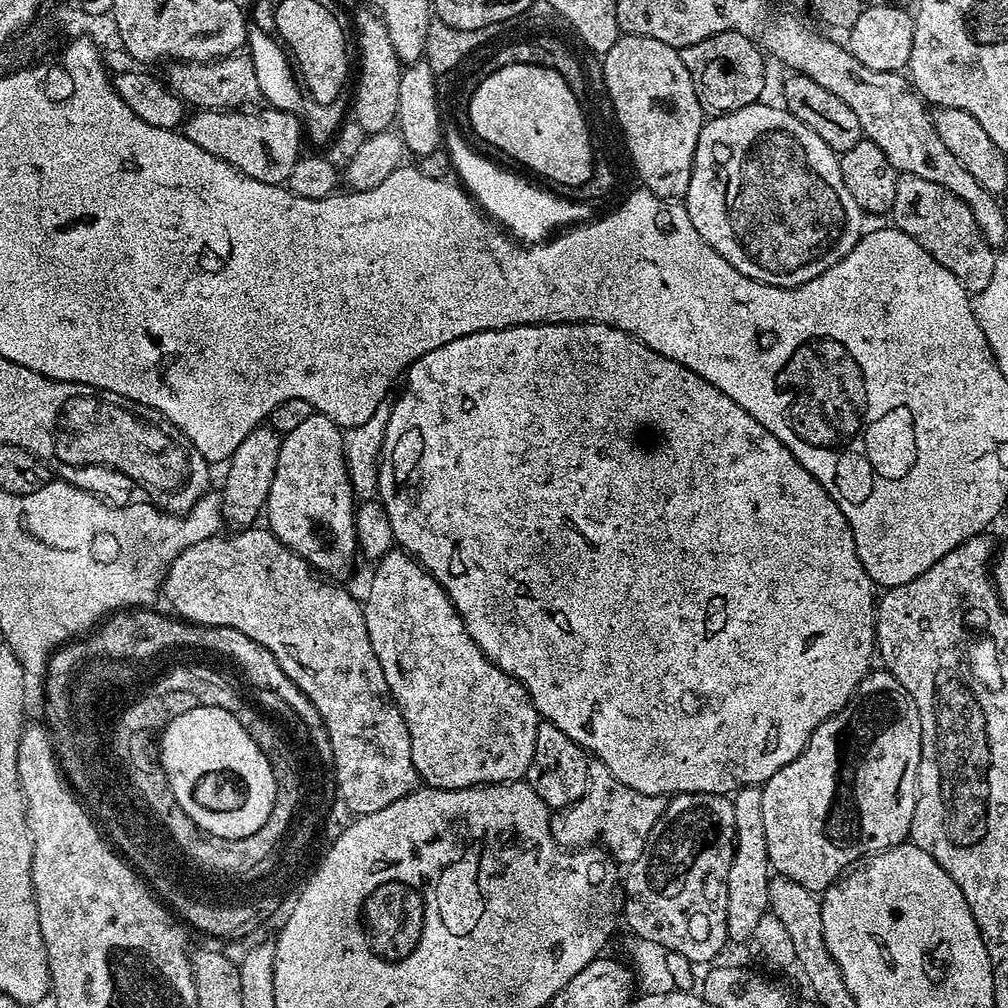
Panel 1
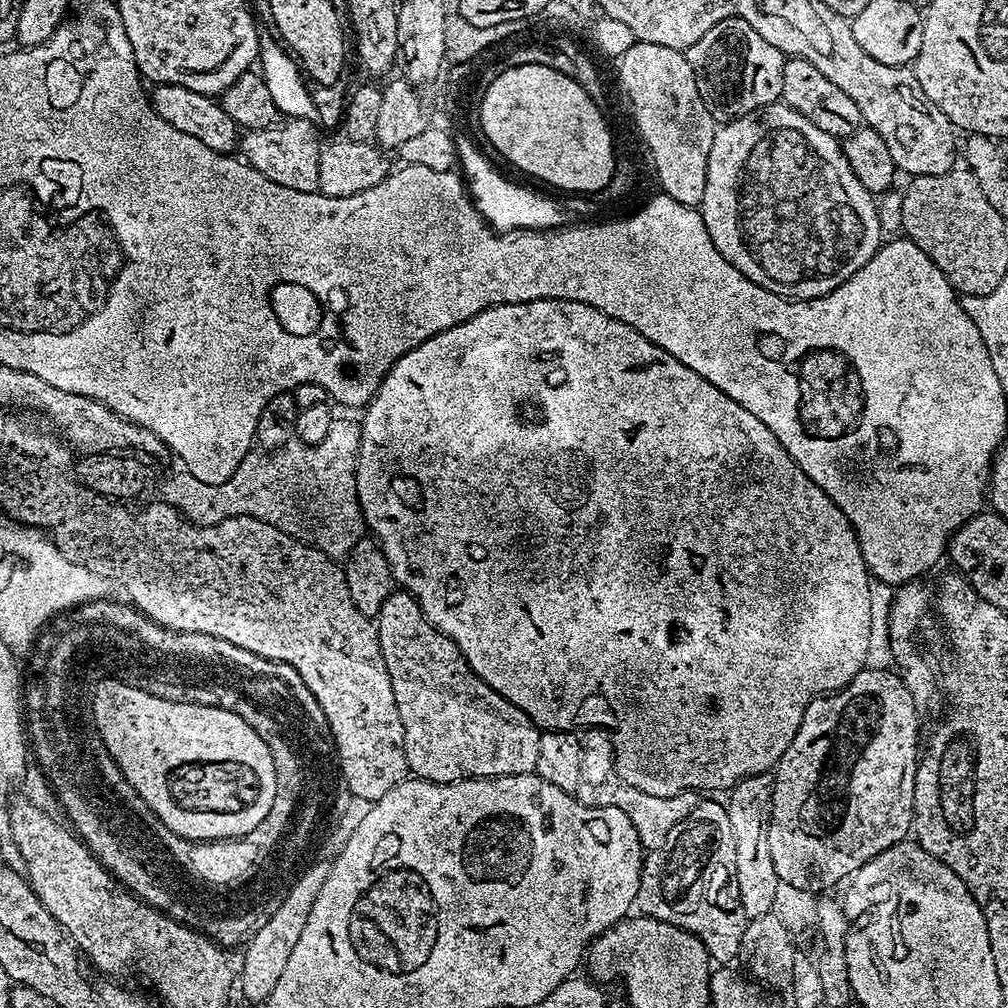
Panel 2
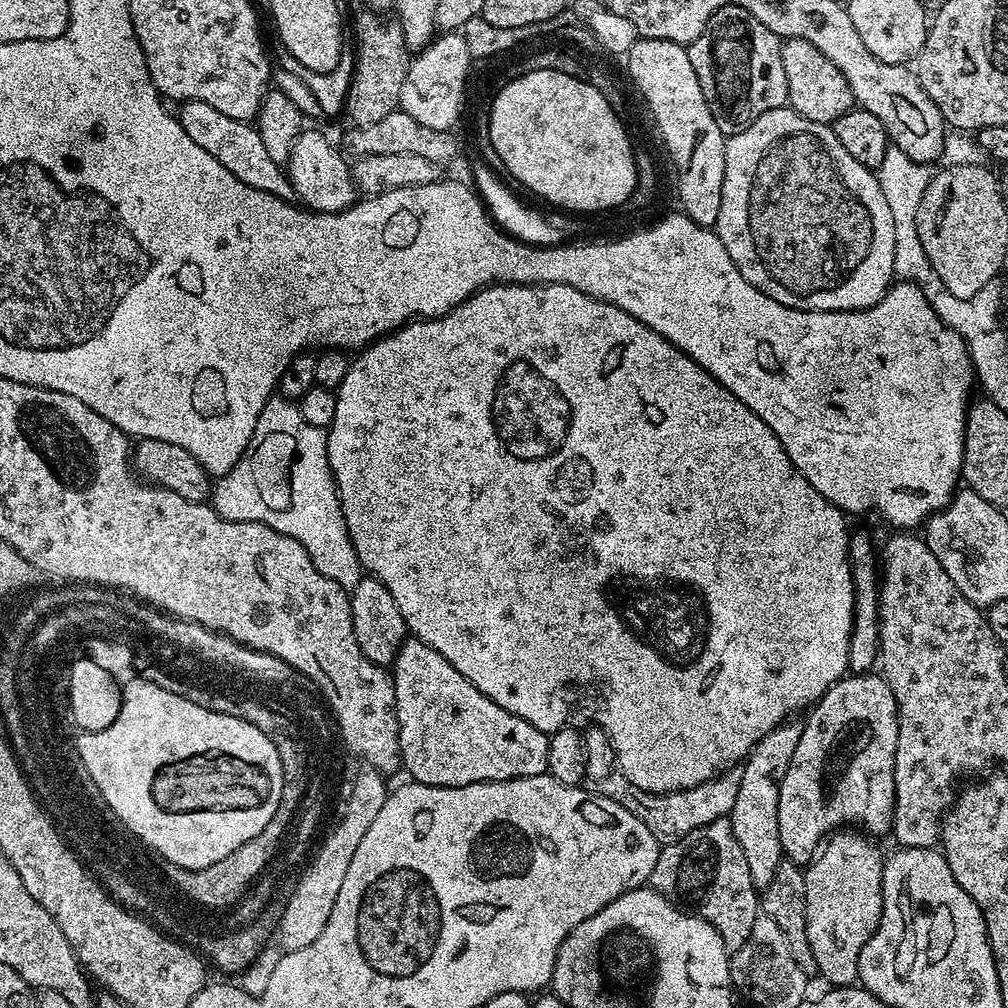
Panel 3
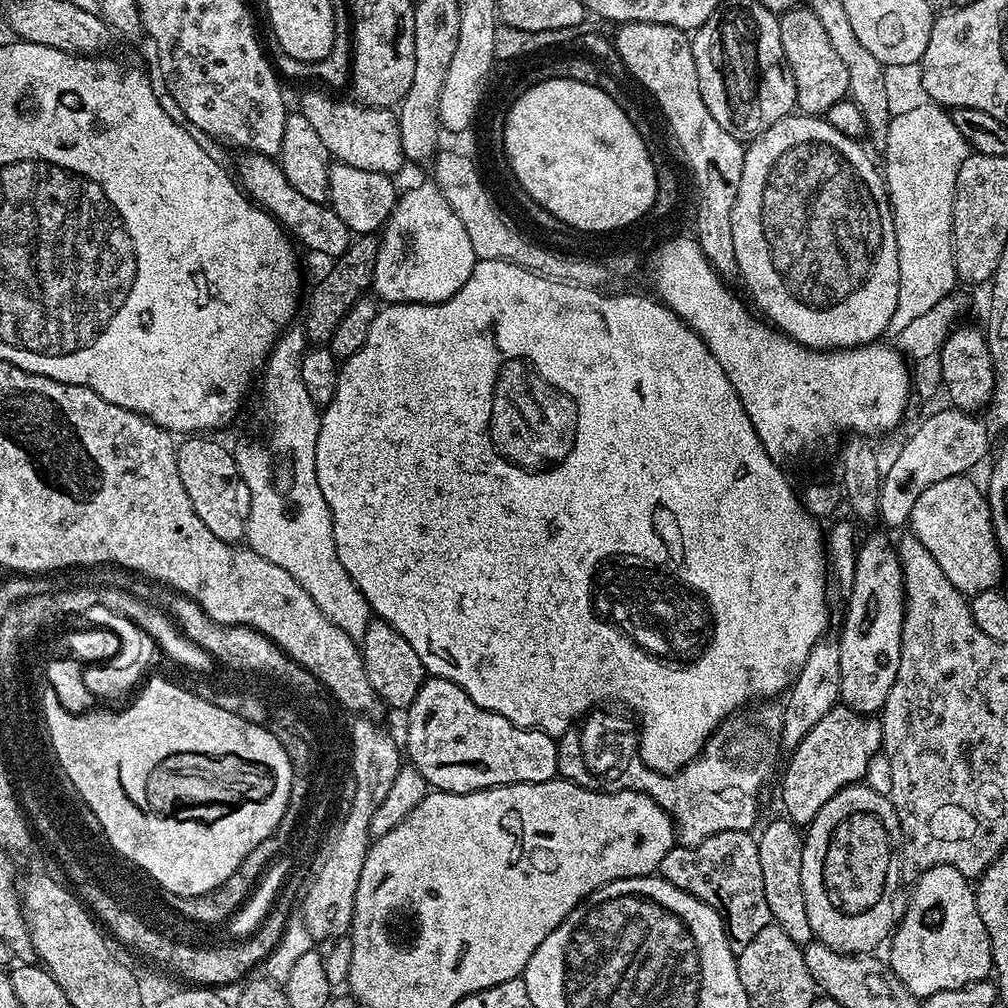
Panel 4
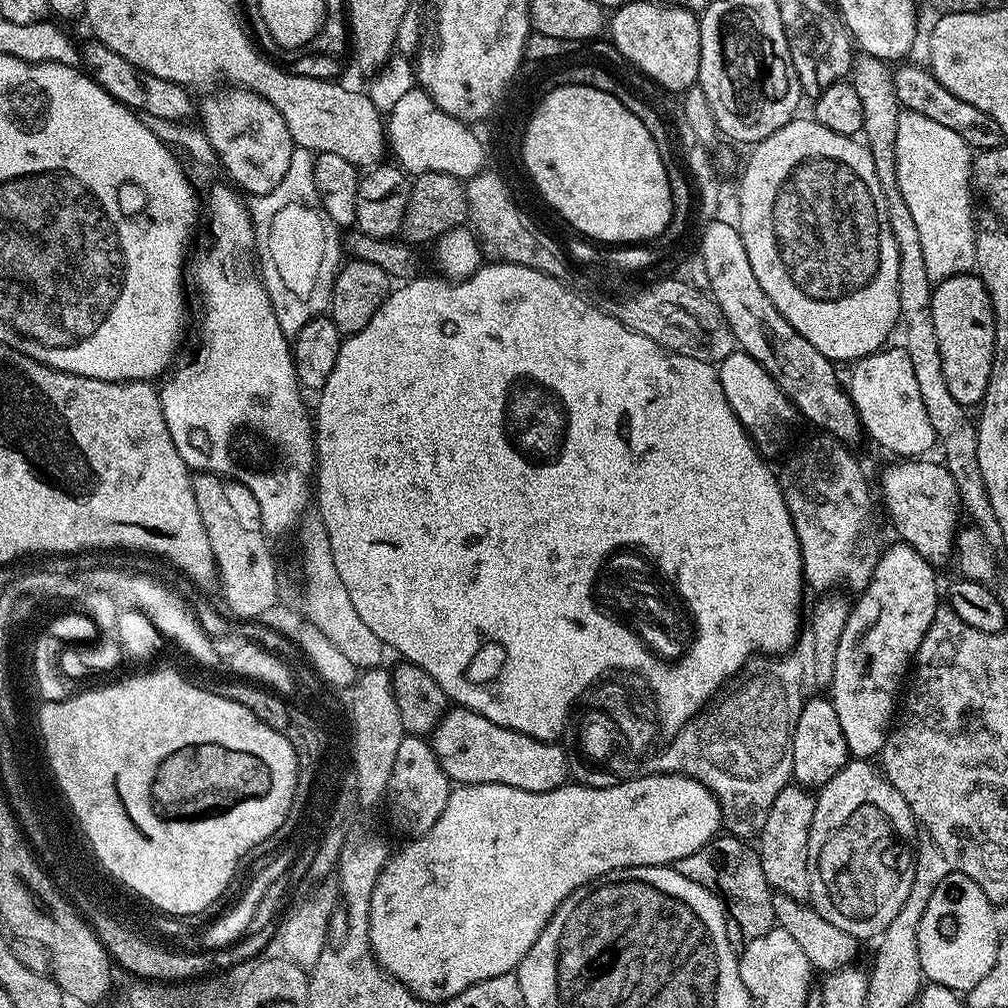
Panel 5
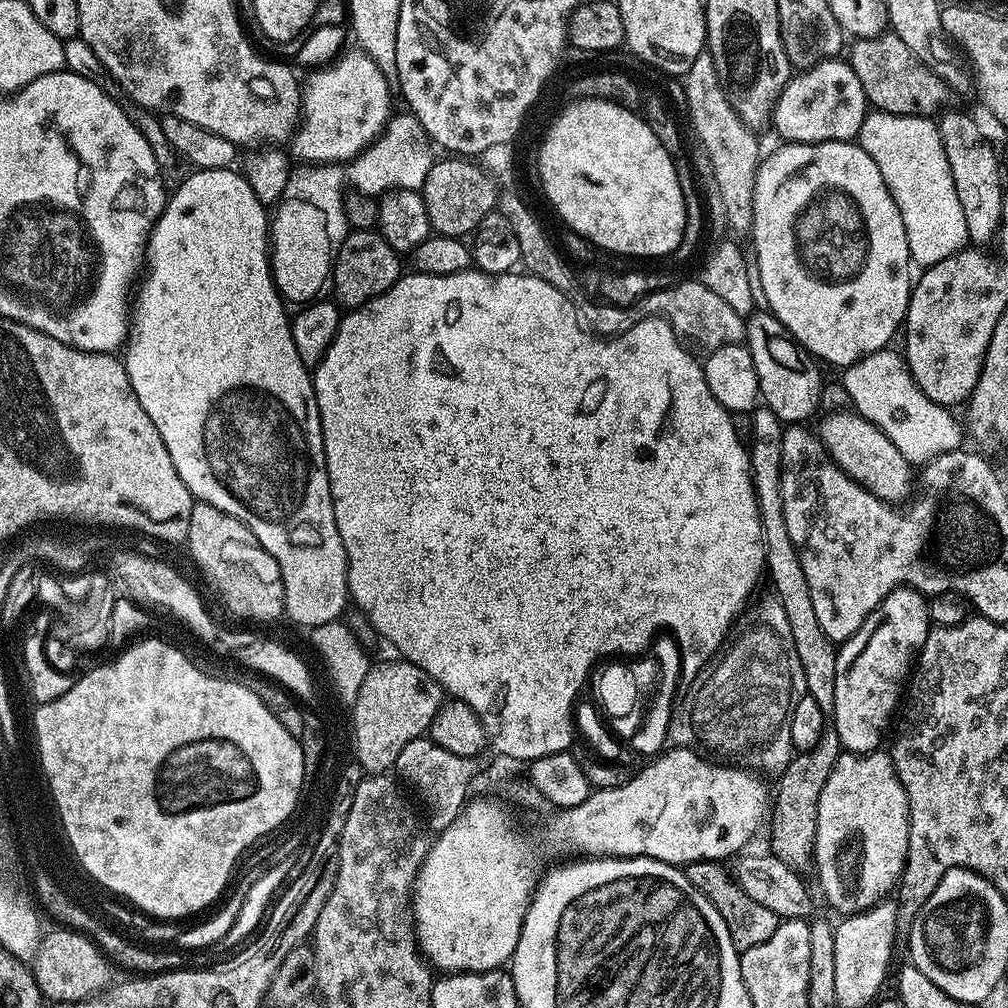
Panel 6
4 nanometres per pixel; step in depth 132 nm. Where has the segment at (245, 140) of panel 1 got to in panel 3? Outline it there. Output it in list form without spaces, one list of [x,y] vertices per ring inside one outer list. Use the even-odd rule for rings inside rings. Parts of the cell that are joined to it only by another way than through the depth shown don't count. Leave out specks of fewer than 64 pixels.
[[[312,126],[305,127],[300,133],[288,155],[286,175],[301,205],[314,212],[341,212],[343,208],[351,208],[356,203],[356,181],[352,178],[349,161],[344,161],[345,153],[341,152]]]

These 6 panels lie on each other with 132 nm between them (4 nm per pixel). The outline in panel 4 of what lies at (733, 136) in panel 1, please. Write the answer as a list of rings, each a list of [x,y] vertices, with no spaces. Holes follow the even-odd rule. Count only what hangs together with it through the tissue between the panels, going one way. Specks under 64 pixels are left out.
[[[789,114],[774,122],[774,126],[770,126],[762,135],[755,137],[744,150],[742,182],[738,182],[736,204],[732,208],[730,218],[736,271],[739,279],[744,279],[744,284],[752,295],[751,303],[785,336],[792,337],[796,343],[804,344],[808,348],[859,348],[861,344],[879,341],[883,337],[880,335],[888,332],[890,318],[894,318],[894,306],[898,306],[898,246],[894,234],[892,207],[888,204],[888,190],[881,169],[872,165],[872,160],[864,153],[862,145],[863,143],[846,138],[846,134],[838,134],[838,130],[834,130],[834,126],[830,126],[827,119]]]

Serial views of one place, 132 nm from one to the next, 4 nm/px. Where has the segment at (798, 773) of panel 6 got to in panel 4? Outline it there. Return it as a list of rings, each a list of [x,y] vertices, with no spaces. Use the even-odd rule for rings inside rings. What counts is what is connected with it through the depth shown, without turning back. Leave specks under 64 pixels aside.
[[[787,818],[772,820],[758,832],[756,845],[762,862],[762,887],[766,890],[766,906],[770,906],[772,923],[777,924],[794,943],[801,946],[813,943],[810,918],[806,918],[806,898],[802,894],[802,846],[801,829]]]

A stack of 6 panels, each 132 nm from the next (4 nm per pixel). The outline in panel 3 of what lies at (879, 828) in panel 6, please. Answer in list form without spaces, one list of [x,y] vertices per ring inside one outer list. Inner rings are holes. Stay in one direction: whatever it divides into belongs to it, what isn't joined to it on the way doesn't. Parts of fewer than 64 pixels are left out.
[[[837,830],[824,841],[822,847],[804,868],[806,882],[806,938],[810,938],[810,950],[814,950],[816,971],[822,977],[828,976],[832,986],[852,986],[858,980],[858,958],[862,946],[870,942],[882,918],[882,874],[885,853],[880,853],[863,831]]]

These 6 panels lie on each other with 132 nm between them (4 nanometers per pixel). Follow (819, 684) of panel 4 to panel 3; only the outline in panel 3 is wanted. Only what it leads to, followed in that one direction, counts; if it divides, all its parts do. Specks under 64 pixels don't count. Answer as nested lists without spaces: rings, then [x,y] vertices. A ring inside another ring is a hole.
[[[785,722],[770,730],[770,734],[759,740],[748,753],[740,768],[742,783],[738,785],[738,798],[732,807],[730,819],[734,838],[738,838],[738,846],[742,846],[742,854],[746,854],[746,867],[758,890],[770,886],[774,870],[778,870],[784,856],[778,838],[778,794],[790,758],[794,758],[794,749],[798,747],[798,738],[802,738],[801,725],[792,723],[796,722]]]

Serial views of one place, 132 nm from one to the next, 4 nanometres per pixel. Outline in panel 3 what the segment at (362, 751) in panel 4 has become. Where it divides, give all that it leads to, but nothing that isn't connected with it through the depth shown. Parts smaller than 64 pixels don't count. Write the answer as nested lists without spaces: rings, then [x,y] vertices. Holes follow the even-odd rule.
[[[361,767],[360,779],[357,779],[355,784],[356,792],[347,796],[346,807],[349,809],[349,817],[347,821],[344,821],[344,824],[340,828],[336,828],[336,835],[331,837],[331,840],[328,841],[328,845],[325,845],[324,853],[321,853],[320,859],[316,860],[317,862],[317,871],[308,870],[305,871],[308,873],[308,876],[298,876],[298,879],[295,881],[296,889],[292,892],[292,897],[288,900],[288,905],[284,908],[284,913],[280,916],[280,939],[278,939],[278,944],[284,952],[293,952],[294,950],[302,950],[302,946],[310,946],[310,942],[314,942],[314,938],[318,938],[318,934],[322,934],[322,930],[326,927],[326,922],[330,922],[330,912],[334,910],[334,902],[338,899],[338,890],[342,887],[342,878],[346,878],[346,869],[350,866],[350,858],[354,858],[354,850],[358,850],[358,842],[362,842],[362,837],[366,835],[366,830],[370,830],[370,822],[374,822],[374,818],[378,818],[379,812],[382,810],[382,806],[386,802],[390,788],[388,784],[381,784],[380,780],[377,779],[374,771],[369,771],[367,768]]]

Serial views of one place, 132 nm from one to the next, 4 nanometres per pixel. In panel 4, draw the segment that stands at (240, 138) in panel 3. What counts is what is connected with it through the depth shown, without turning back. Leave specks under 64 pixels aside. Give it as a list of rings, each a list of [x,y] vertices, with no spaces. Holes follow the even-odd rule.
[[[245,151],[244,156],[236,164],[235,179],[247,197],[266,212],[270,213],[297,241],[301,240],[312,252],[320,256],[337,258],[348,249],[354,236],[349,232],[346,222],[334,214],[334,210],[327,203],[310,202],[310,198],[298,194],[294,186],[282,174],[279,163],[271,156],[259,156],[256,152]]]

